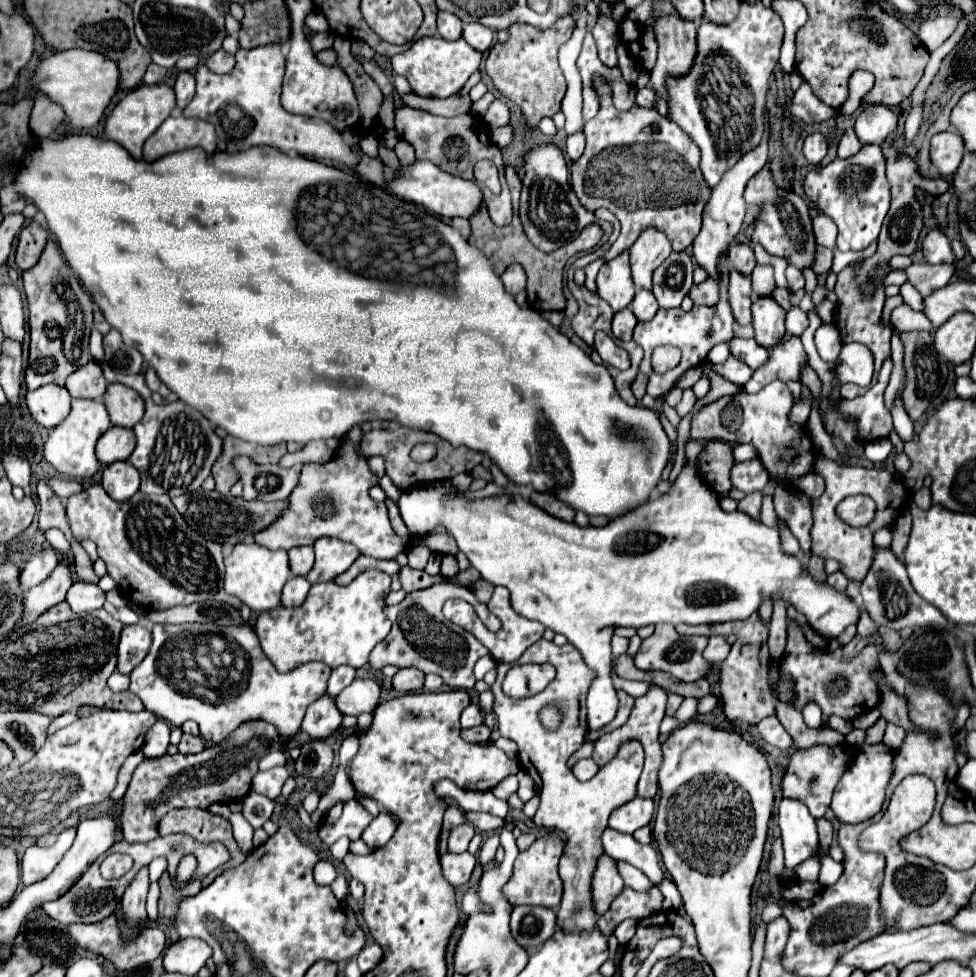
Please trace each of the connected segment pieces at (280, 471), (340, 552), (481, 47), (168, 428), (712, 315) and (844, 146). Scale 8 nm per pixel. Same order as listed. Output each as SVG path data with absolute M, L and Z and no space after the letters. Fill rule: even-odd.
M237 456L233 464L241 474L243 498L263 502L287 500L297 486L303 468L303 464L295 464L293 468L281 468L277 464L261 466L251 462L247 456Z
M319 538L315 544L315 566L307 574L311 584L329 582L335 576L343 574L361 554L353 544L347 544L339 538Z
M465 24L463 28L463 40L473 46L479 52L485 52L491 48L493 42L493 30L483 24Z
M101 364L103 374L109 382L121 382L137 390L145 400L145 416L135 424L133 432L137 436L137 448L131 454L129 462L141 474L141 492L143 494L169 494L181 496L195 488L201 488L203 480L211 474L215 460L221 456L223 438L215 434L213 424L195 408L177 400L175 404L157 406L151 400L151 390L145 384L143 374L119 374L107 364Z
M723 254L723 256L719 256L719 302L715 306L695 306L691 312L683 312L681 308L659 310L653 320L639 322L635 326L633 340L643 348L643 360L639 364L639 372L649 376L647 394L651 394L653 398L659 398L663 392L667 392L675 386L675 382L679 380L679 376L685 370L703 364L707 360L709 350L715 344L727 342L727 340L733 338L733 322L735 320L733 320L731 306L729 306L729 300L727 300L727 284L729 284L729 264L727 264L727 254ZM659 344L675 344L675 346L681 348L681 354L683 354L679 366L675 366L673 370L669 370L665 374L655 374L651 370L651 352Z
M847 130L841 138L839 138L839 158L851 158L855 156L855 152L859 152L863 144L859 142L859 138L855 136L853 130Z

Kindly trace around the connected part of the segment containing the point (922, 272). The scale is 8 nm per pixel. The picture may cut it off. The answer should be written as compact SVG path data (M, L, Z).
M911 264L907 268L909 282L923 296L929 296L937 288L943 288L953 278L953 272L955 272L955 266L951 266L951 264L939 264L939 266L931 266L931 264Z

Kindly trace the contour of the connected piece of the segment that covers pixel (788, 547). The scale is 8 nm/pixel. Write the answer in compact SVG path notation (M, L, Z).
M777 518L777 528L779 528L779 534L781 534L781 542L783 542L783 550L787 554L799 554L801 548L799 548L799 542L795 540L795 536L791 534L791 530L785 526L785 522L781 518Z

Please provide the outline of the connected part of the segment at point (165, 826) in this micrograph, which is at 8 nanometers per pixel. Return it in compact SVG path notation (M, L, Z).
M171 810L167 812L159 822L159 834L171 834L171 832L185 832L197 838L199 842L211 842L221 840L231 854L231 860L227 862L227 868L239 866L245 856L241 854L229 820L211 814L209 810Z

